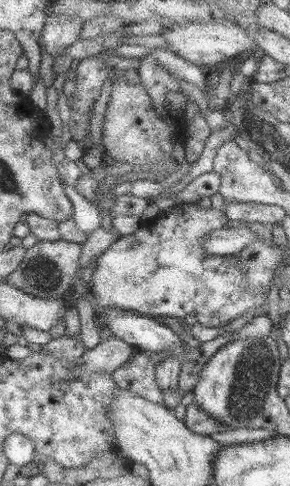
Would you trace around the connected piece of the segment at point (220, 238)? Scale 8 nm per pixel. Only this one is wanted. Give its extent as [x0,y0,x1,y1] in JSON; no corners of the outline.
[203,227,260,256]

